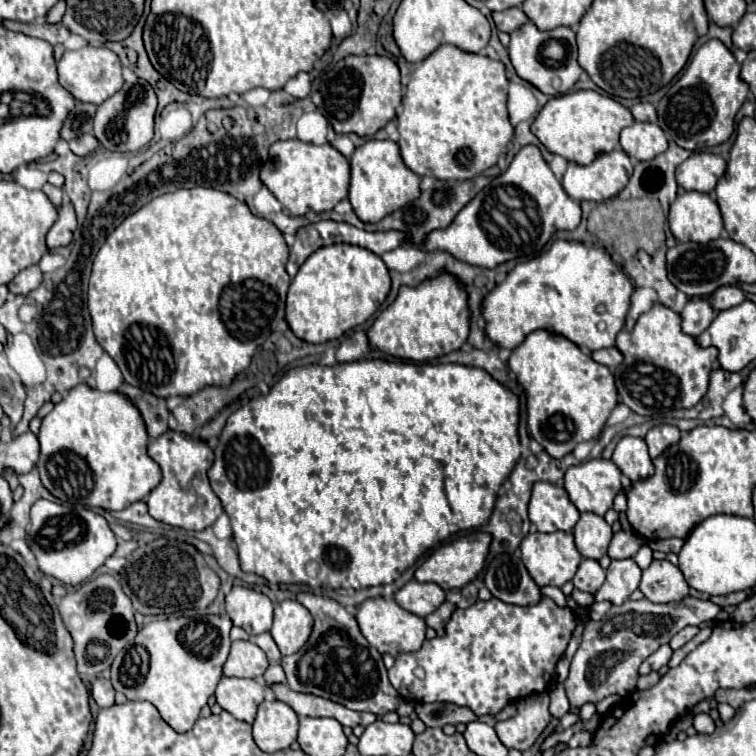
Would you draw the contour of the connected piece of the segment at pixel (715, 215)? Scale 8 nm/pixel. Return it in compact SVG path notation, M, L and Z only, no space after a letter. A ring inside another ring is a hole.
M681 191L671 203L669 227L677 241L709 243L723 231L717 203L699 191Z

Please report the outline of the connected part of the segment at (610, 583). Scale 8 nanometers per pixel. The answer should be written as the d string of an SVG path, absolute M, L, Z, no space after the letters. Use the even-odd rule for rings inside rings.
M613 559L607 567L607 579L595 591L593 601L611 601L613 605L621 605L629 595L639 587L641 569L633 559Z

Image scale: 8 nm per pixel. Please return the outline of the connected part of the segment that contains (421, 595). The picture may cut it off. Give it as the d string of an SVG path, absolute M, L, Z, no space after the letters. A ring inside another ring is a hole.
M413 579L395 593L395 601L405 611L425 617L445 601L445 591L437 583L417 583Z

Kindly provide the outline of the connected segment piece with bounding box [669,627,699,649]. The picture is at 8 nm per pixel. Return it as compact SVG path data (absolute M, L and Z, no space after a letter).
M685 627L685 629L681 629L673 639L671 639L671 649L679 649L679 647L683 647L687 641L691 641L695 635L699 633L699 627Z

